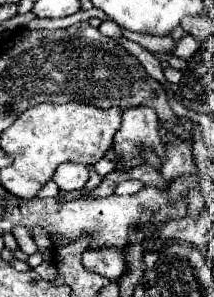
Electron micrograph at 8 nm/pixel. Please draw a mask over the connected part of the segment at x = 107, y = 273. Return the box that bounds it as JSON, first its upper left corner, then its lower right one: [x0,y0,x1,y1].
[83,248,125,280]

